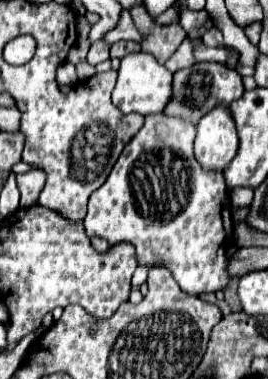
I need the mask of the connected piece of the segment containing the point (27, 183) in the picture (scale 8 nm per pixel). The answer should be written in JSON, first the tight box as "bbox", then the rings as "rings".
{"bbox":[17,169,45,207],"rings":[[[31,169],[27,173],[17,175],[17,187],[21,191],[21,207],[31,207],[37,203],[39,193],[43,191],[45,177],[41,169]]]}

